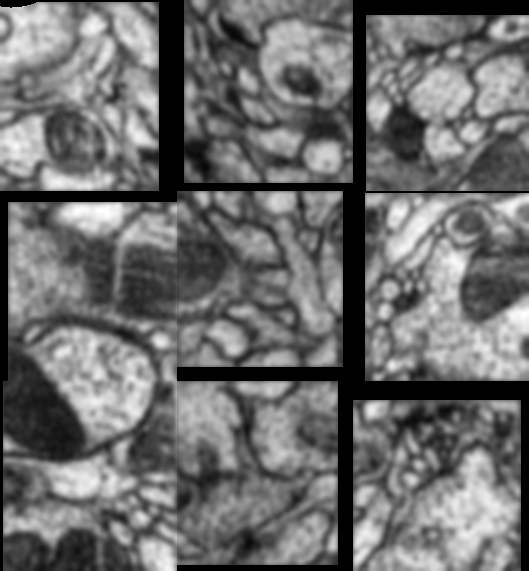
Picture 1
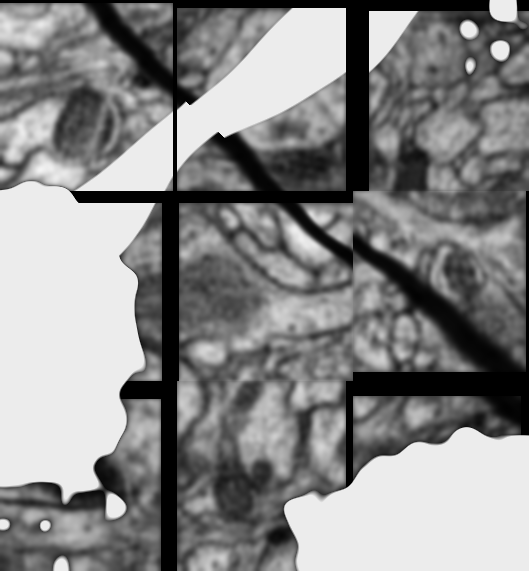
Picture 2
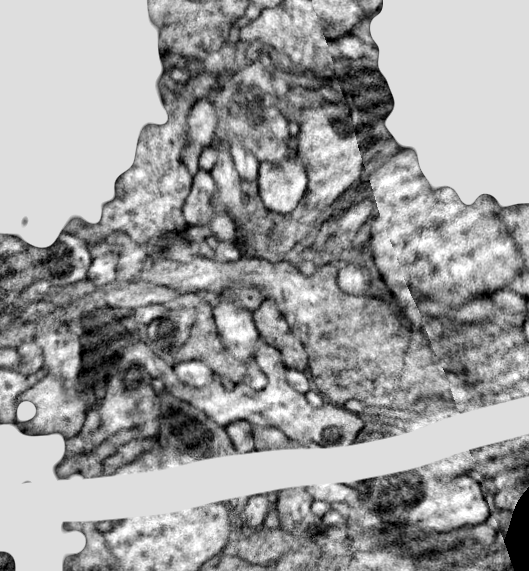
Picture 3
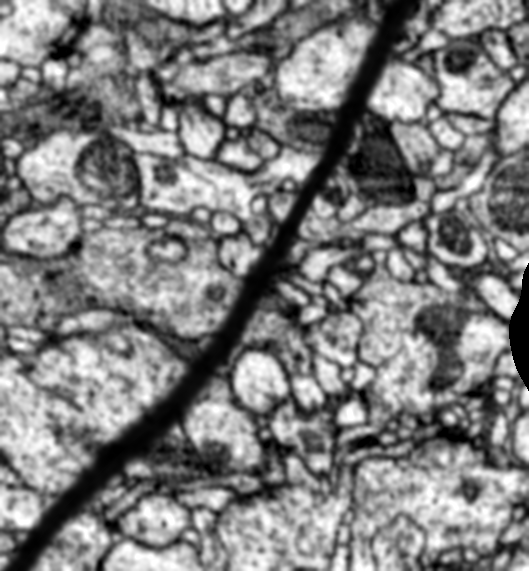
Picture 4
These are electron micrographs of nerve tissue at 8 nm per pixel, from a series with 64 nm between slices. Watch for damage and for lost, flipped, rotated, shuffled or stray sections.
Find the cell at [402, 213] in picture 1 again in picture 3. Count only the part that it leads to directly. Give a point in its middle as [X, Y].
[146, 313]

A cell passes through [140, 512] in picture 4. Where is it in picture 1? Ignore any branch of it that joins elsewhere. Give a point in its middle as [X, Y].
[158, 556]

